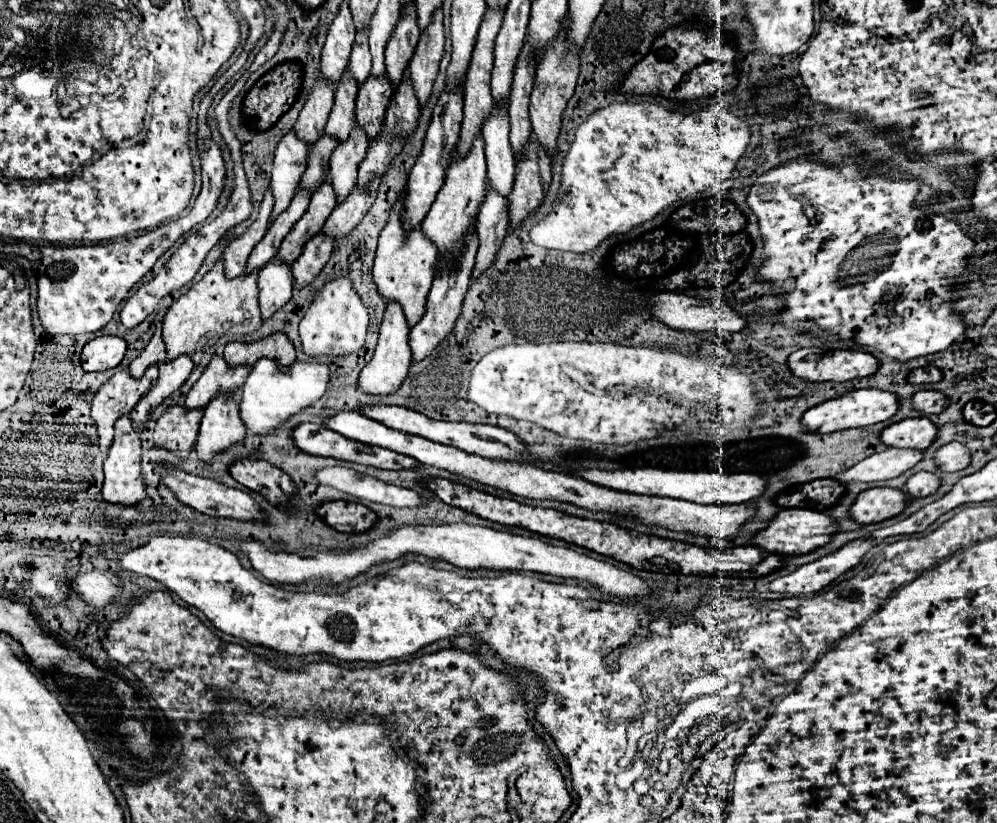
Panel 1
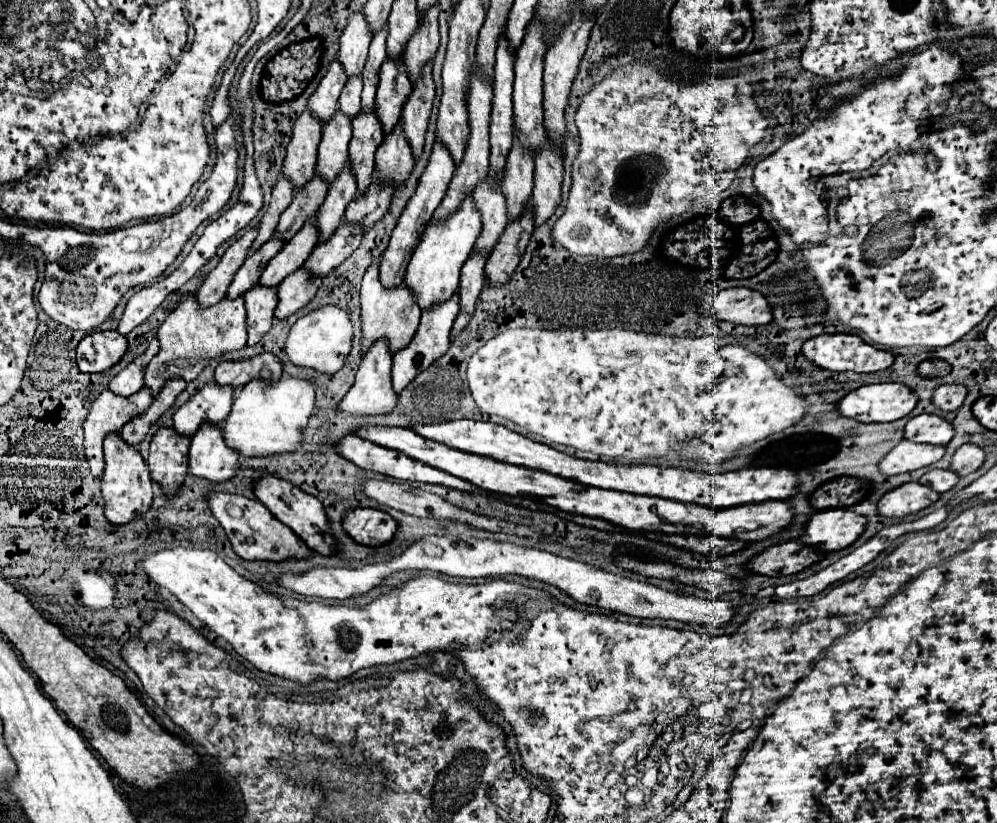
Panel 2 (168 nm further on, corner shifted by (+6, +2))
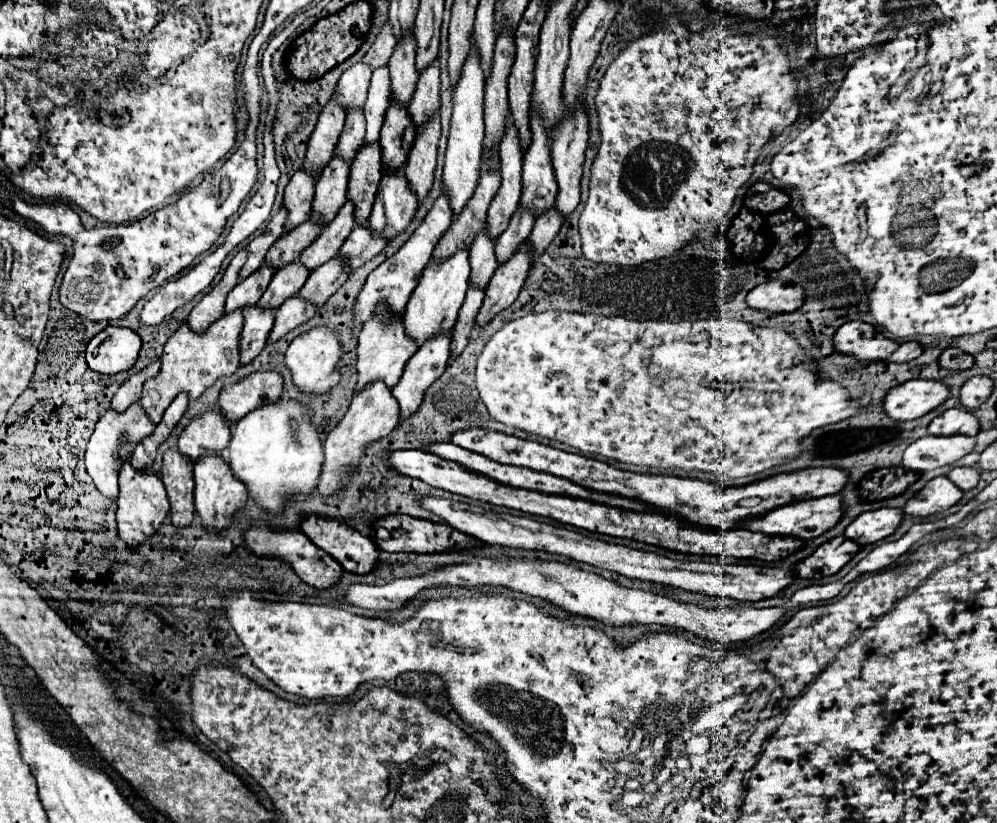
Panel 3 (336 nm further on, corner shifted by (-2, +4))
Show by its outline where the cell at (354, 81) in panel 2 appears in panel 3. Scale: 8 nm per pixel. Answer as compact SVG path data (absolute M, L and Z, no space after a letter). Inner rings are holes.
M349 110L335 154L345 162L351 162L357 150L363 148L363 138L365 138L365 116L361 110Z

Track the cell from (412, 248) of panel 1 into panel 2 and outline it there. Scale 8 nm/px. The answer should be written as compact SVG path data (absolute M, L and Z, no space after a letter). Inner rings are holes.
M375 260L361 284L361 324L363 324L363 352L377 340L377 338L389 338L389 346L393 352L399 348L405 348L407 342L411 342L417 326L419 326L421 308L417 304L415 294L405 286L399 284L395 288L385 288L379 280L379 260Z

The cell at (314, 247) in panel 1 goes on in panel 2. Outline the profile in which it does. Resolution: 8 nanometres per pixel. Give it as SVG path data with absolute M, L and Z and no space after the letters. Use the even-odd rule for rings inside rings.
M297 268L295 272L291 272L279 286L279 304L275 310L275 318L287 318L293 312L297 312L299 308L303 308L313 294L317 292L317 288L321 286L321 276L311 274L307 268Z

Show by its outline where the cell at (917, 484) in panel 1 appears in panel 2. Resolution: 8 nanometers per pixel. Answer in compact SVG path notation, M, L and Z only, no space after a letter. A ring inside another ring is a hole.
M929 470L927 474L923 474L919 478L919 482L935 492L947 492L957 484L957 474L953 474L951 470Z

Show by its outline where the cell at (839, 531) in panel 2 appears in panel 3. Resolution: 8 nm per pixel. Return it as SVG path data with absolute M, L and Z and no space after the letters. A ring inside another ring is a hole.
M879 508L871 512L863 512L857 520L853 520L847 530L845 538L851 538L859 542L861 546L865 544L875 544L887 536L891 536L903 522L903 510L899 508Z

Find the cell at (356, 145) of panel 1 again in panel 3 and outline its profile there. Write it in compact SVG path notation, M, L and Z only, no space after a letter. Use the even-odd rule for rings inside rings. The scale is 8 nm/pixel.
M345 202L341 206L339 214L335 216L335 220L321 230L321 236L317 236L317 240L313 240L313 244L309 244L309 248L305 248L305 252L301 252L299 262L309 272L313 272L315 268L325 264L327 260L335 258L339 254L341 244L347 240L349 232L353 230L353 226L355 226L353 204Z

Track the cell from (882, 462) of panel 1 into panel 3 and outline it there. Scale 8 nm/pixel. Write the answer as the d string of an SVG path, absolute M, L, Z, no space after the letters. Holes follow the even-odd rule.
M965 434L951 436L923 436L907 446L903 454L903 466L913 470L935 470L949 466L969 452L973 452L977 440Z

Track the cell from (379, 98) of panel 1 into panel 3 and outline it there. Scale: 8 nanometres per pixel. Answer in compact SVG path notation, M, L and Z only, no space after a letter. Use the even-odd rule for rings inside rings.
M365 144L355 160L351 162L347 200L355 204L355 224L365 224L369 220L373 200L381 180L381 148L379 144Z

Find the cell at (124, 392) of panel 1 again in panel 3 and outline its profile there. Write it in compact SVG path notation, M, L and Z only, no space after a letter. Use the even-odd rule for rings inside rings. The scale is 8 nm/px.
M133 404L127 408L125 414L117 414L113 410L107 410L97 426L95 426L95 432L87 444L87 452L85 452L85 464L87 464L87 474L93 478L97 490L111 498L111 500L117 500L117 494L119 494L119 488L117 488L117 476L119 476L119 470L123 466L123 462L131 460L131 454L135 450L135 446L147 438L149 434L153 434L155 430L155 424L149 424L143 408L139 404Z

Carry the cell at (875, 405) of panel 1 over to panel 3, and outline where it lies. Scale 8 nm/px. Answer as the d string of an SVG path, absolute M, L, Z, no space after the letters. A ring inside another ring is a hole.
M909 380L885 396L885 412L893 420L915 420L949 398L949 386L939 380Z

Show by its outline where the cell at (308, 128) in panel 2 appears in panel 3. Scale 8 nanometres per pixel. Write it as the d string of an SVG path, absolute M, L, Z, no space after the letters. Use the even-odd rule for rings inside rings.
M299 170L285 188L285 200L283 200L283 206L287 210L285 232L291 232L293 228L309 220L313 194L315 194L315 178L305 174L305 170Z

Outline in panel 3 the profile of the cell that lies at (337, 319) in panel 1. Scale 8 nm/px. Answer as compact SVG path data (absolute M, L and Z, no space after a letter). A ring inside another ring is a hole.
M315 328L307 334L301 334L289 344L285 352L285 364L291 370L293 384L303 394L327 394L333 386L337 386L341 378L339 356L341 356L341 344L337 340L337 334L331 332L329 328Z

